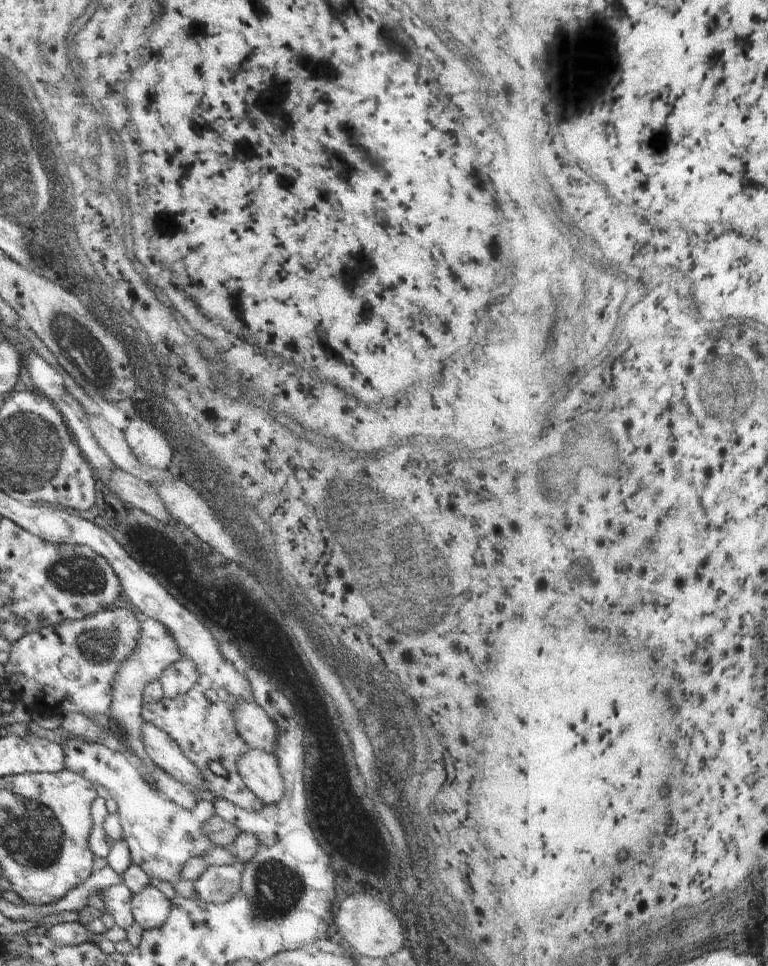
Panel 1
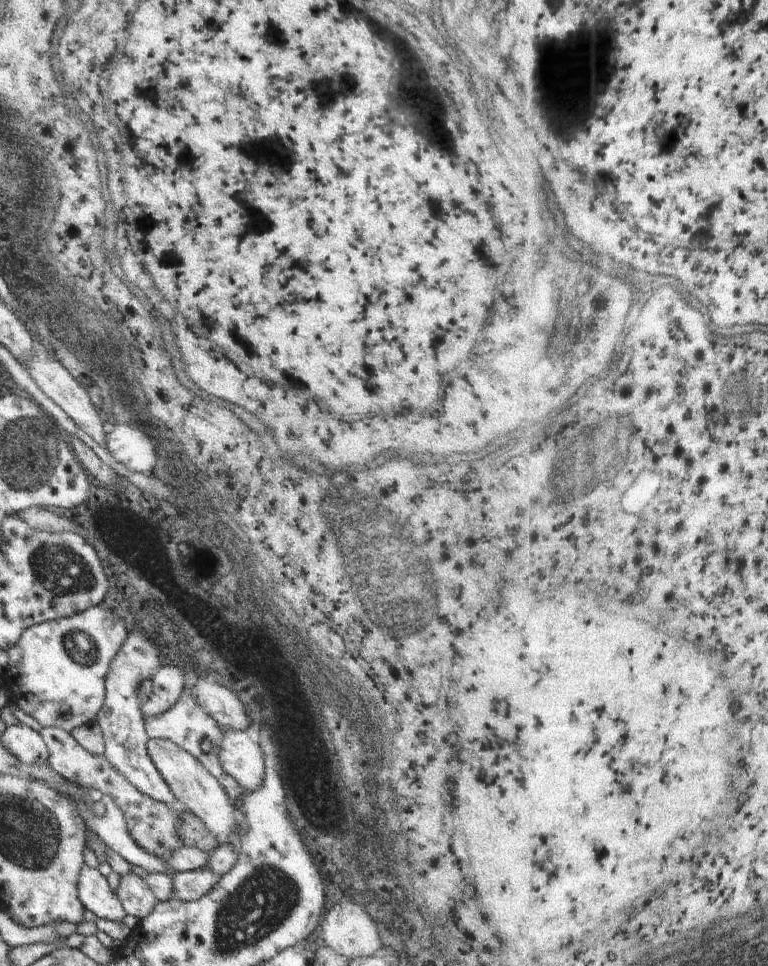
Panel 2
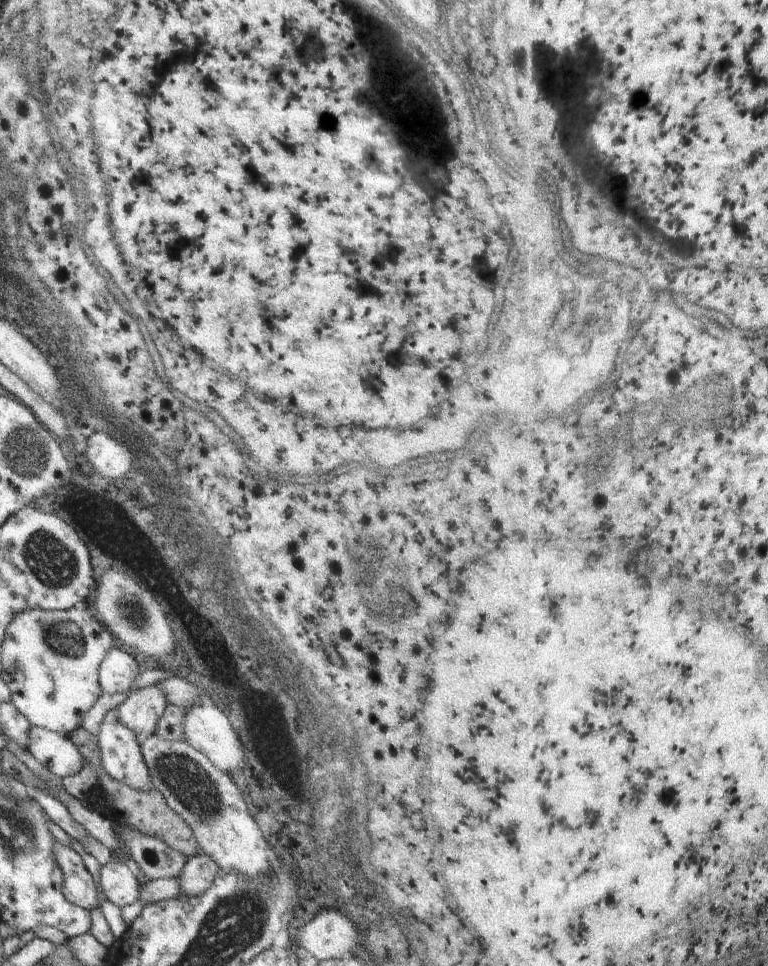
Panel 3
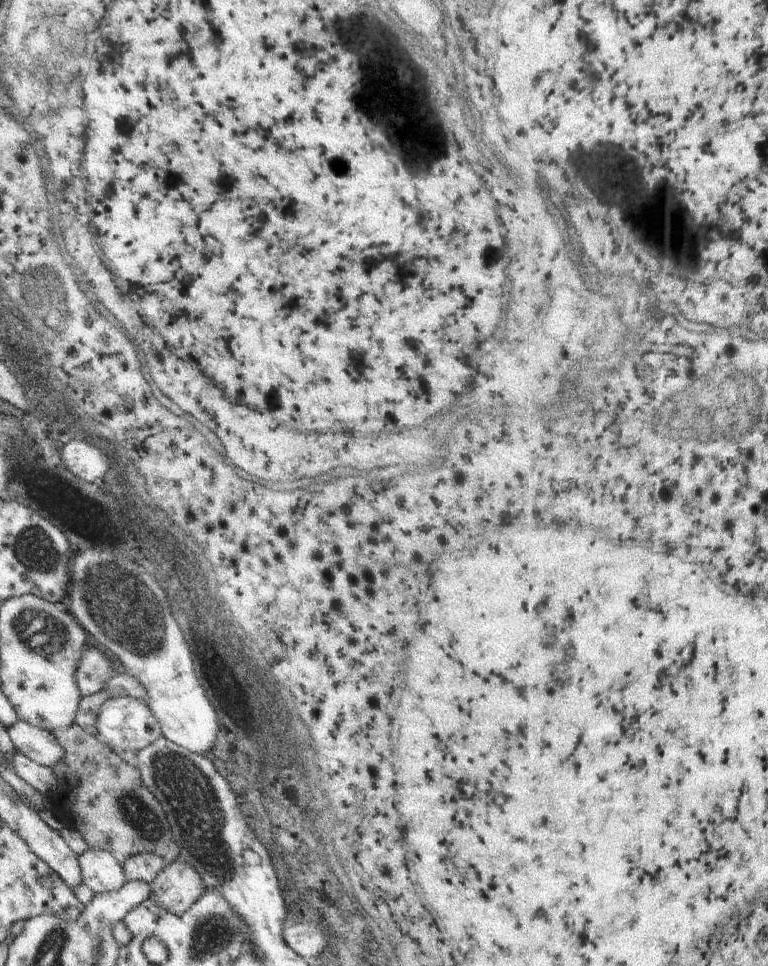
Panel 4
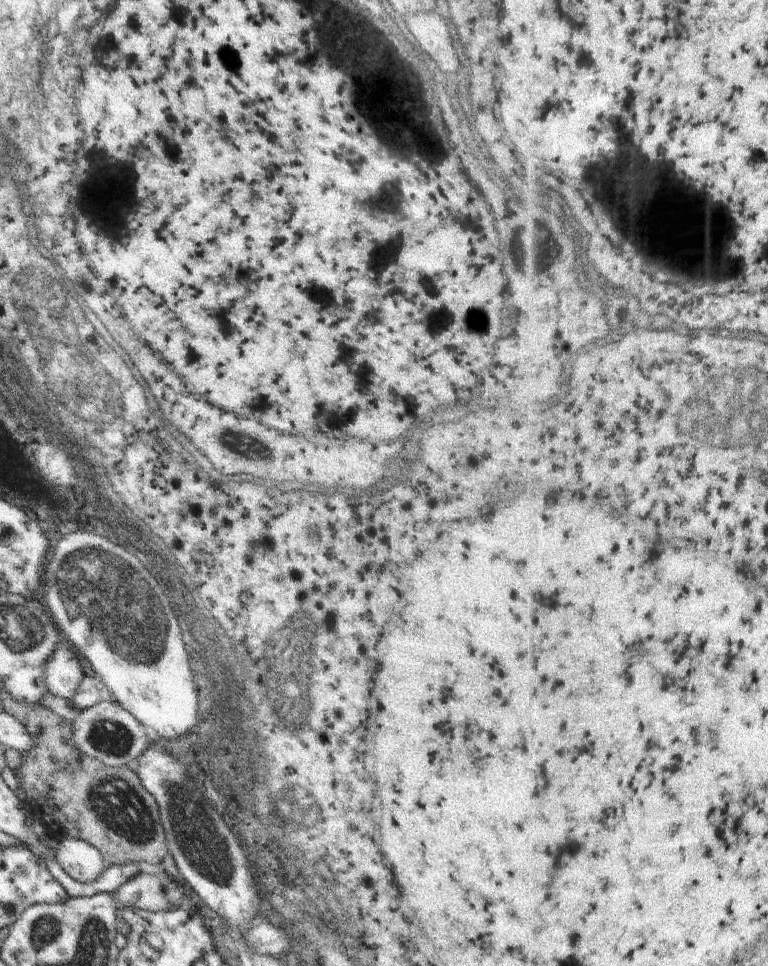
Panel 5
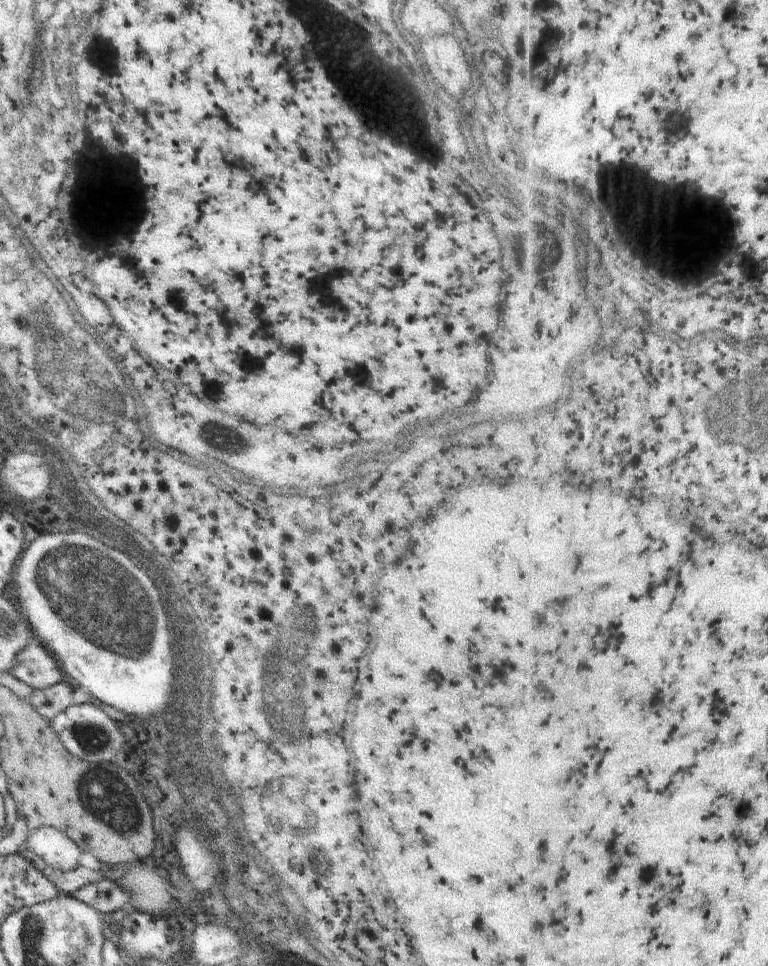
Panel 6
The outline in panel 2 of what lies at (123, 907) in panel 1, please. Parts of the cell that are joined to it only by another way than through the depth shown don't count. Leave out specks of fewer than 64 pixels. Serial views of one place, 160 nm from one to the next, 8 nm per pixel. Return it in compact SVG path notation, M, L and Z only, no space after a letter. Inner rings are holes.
M84 864L77 884L82 906L96 916L122 922L127 915L117 894L110 889L106 877L98 870Z

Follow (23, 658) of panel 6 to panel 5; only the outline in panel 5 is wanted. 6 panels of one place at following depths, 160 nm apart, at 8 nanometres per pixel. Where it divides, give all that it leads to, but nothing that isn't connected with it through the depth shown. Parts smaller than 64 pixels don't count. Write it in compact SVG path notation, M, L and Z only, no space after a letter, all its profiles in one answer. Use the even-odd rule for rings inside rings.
M66 640L60 642L60 646L44 665L45 679L50 693L56 696L70 698L76 694L76 688L80 686L84 674L82 674L82 658L78 653L74 654L72 644L66 644Z

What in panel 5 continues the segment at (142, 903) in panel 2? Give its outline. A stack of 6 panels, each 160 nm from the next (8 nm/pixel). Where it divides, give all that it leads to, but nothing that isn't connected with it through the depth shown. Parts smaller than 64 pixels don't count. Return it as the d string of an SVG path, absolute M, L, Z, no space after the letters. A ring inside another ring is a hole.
M58 839L59 848L55 850L57 858L54 859L66 871L66 874L81 883L93 883L107 869L104 866L104 857L97 848L82 839Z

